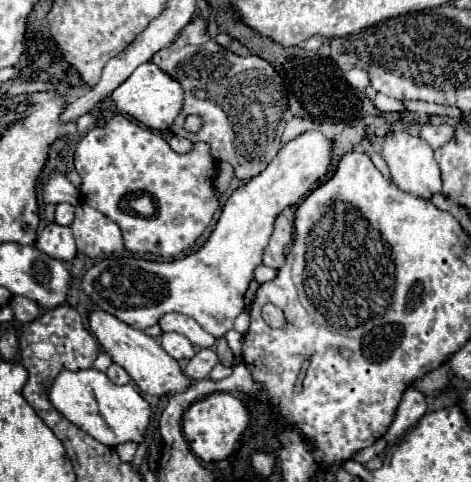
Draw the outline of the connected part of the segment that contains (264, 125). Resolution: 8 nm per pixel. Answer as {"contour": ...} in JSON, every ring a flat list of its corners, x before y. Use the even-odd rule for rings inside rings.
{"contour":[[193,19,187,27,181,29,179,37,167,49,161,49,153,55,151,63,159,65,159,69,183,85,183,109,171,125,175,135,193,143,209,143,211,155,217,161,231,163,235,167,235,177,239,179,251,179,259,175,273,161,281,149,281,133,285,121,293,115,287,105,283,79,277,75,269,61,261,59,259,55,239,57,231,53,209,37,207,21],[247,69,251,69,251,75,237,75],[191,113,203,115,205,121,203,129,197,133,187,133,183,129,183,121]]}

